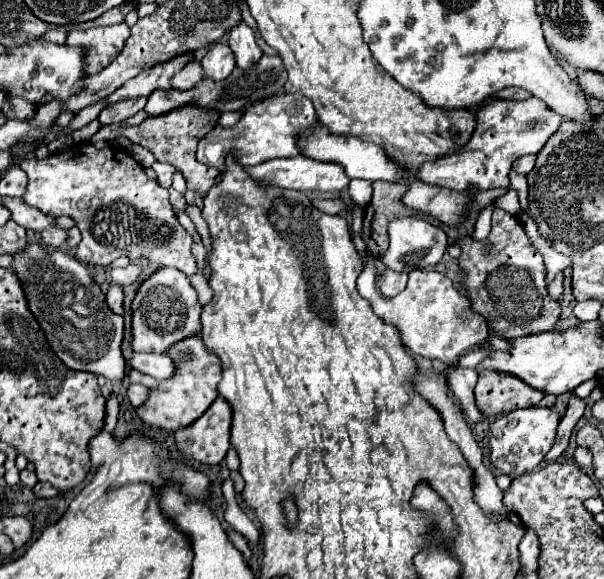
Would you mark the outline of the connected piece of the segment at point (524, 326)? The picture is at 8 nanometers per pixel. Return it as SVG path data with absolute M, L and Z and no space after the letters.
M494 208L492 230L486 240L464 236L454 244L462 248L458 266L472 312L484 316L496 334L510 340L554 330L560 320L560 304L554 302L546 290L544 258L526 236L518 216L512 216L502 208Z

